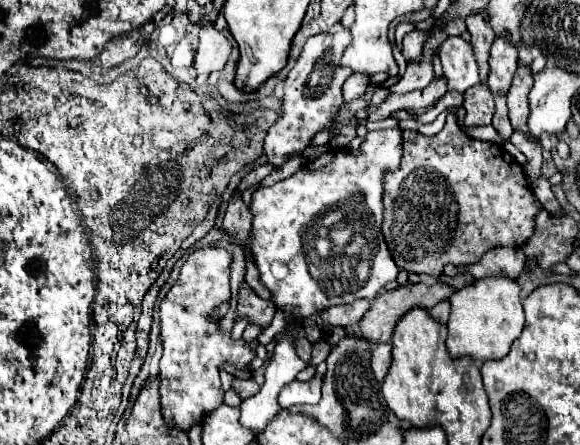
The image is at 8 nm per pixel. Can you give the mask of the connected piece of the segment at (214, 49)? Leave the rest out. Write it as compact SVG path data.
M207 22L199 32L199 42L195 50L195 72L197 76L219 72L231 54L231 40L217 32L211 22Z

